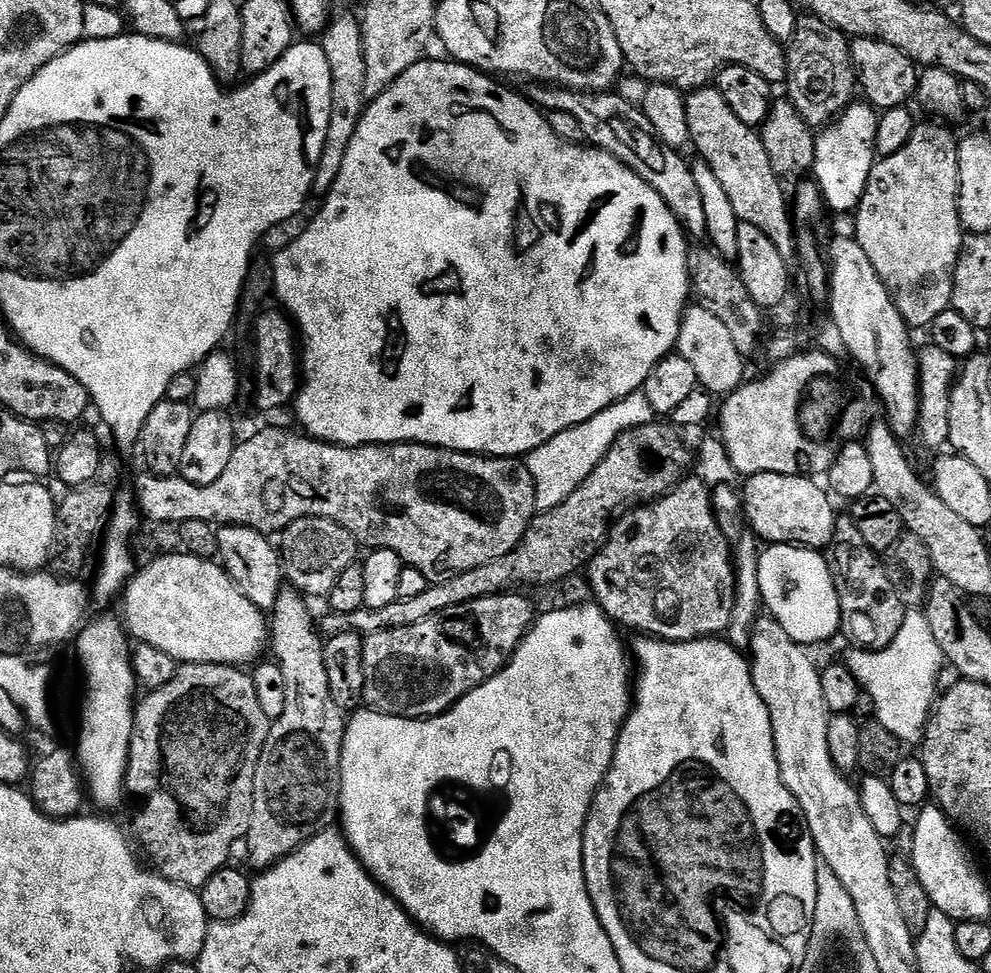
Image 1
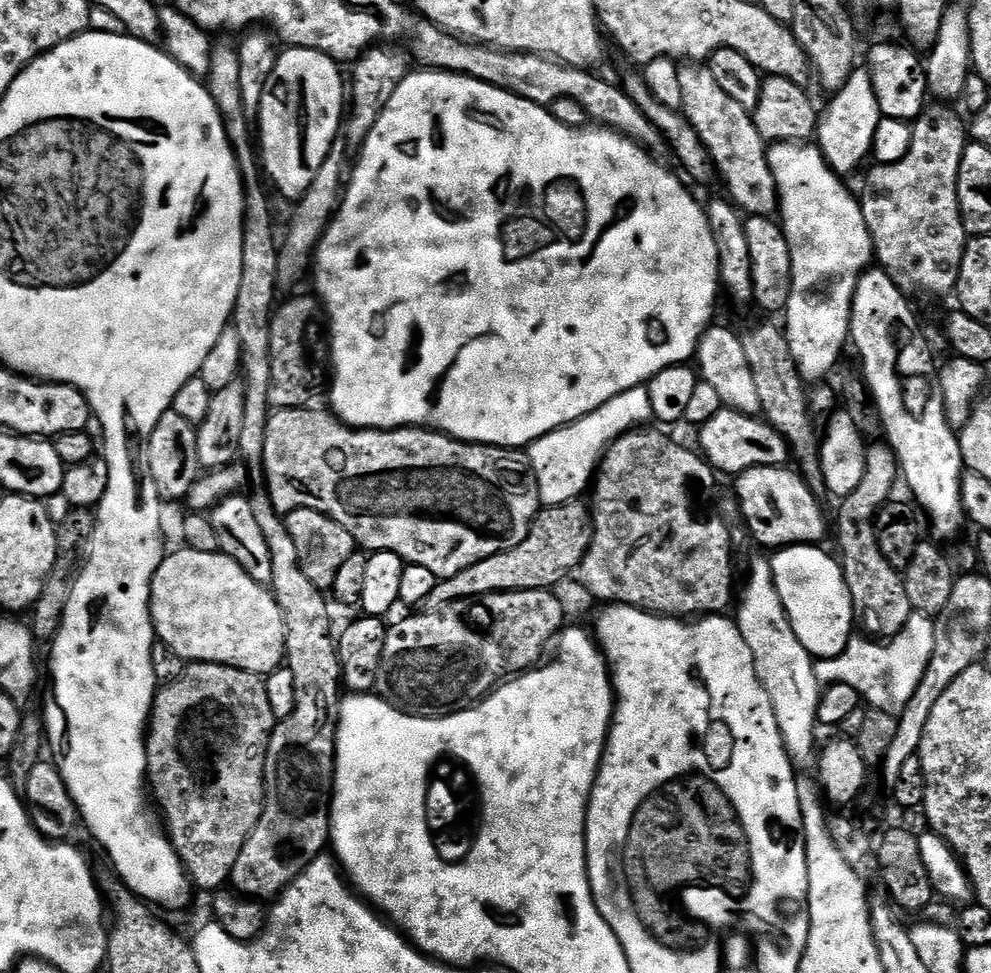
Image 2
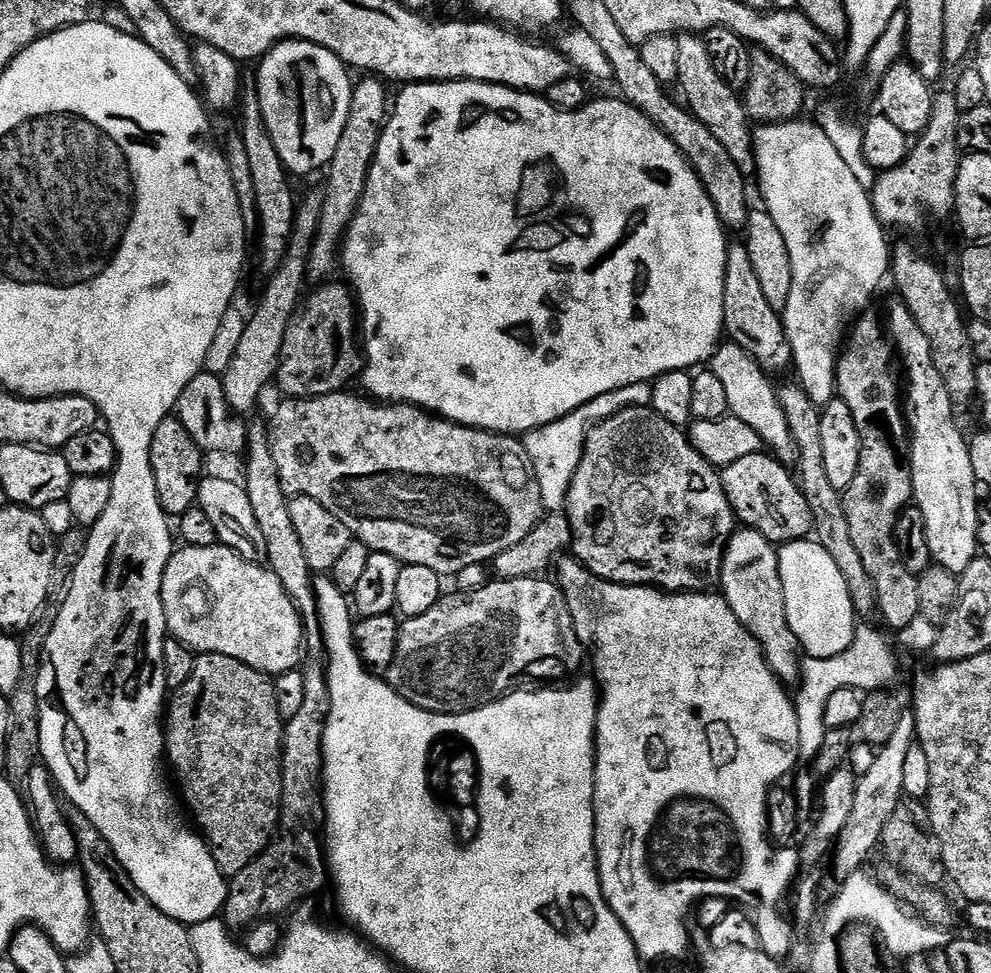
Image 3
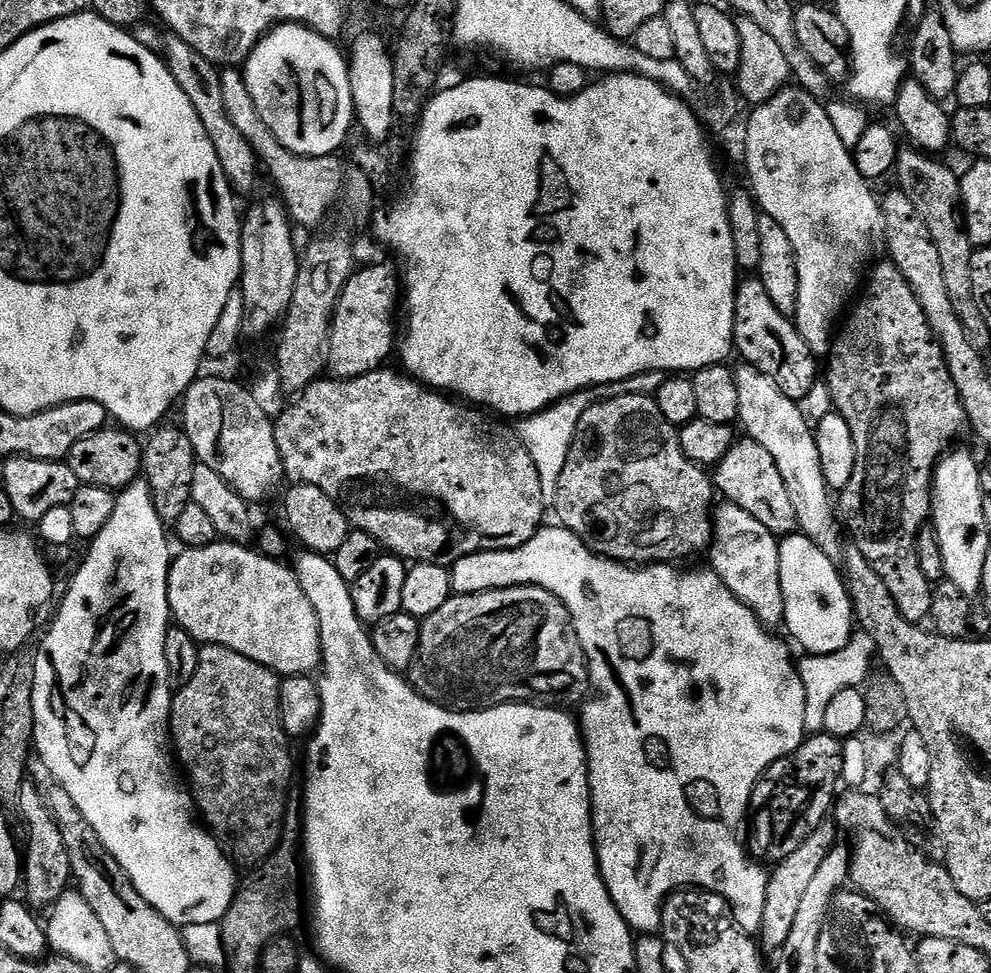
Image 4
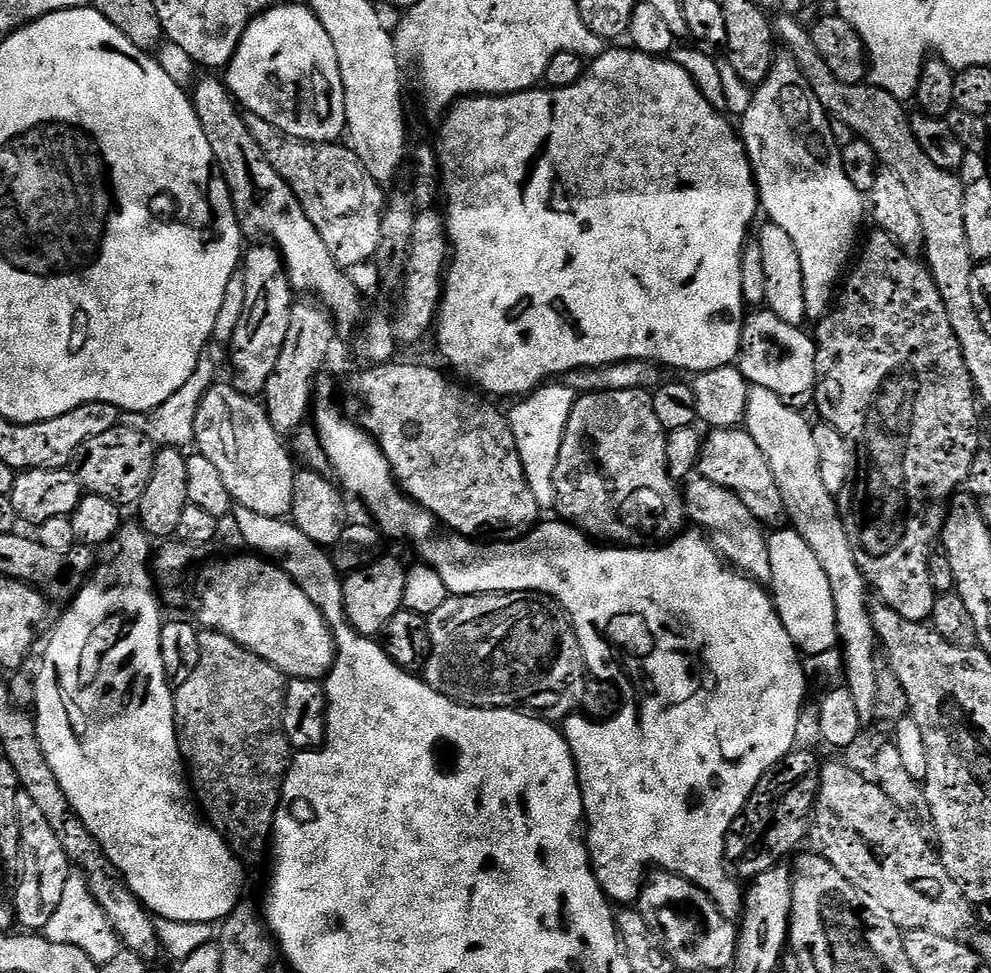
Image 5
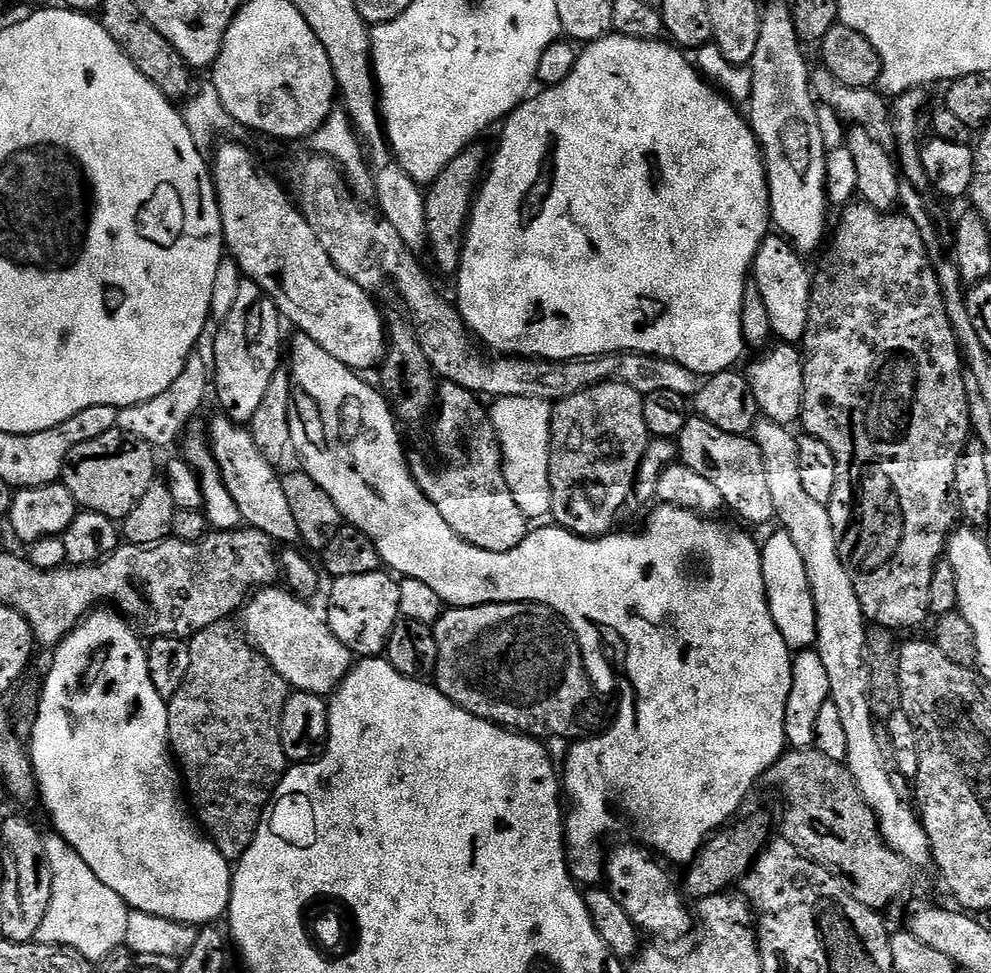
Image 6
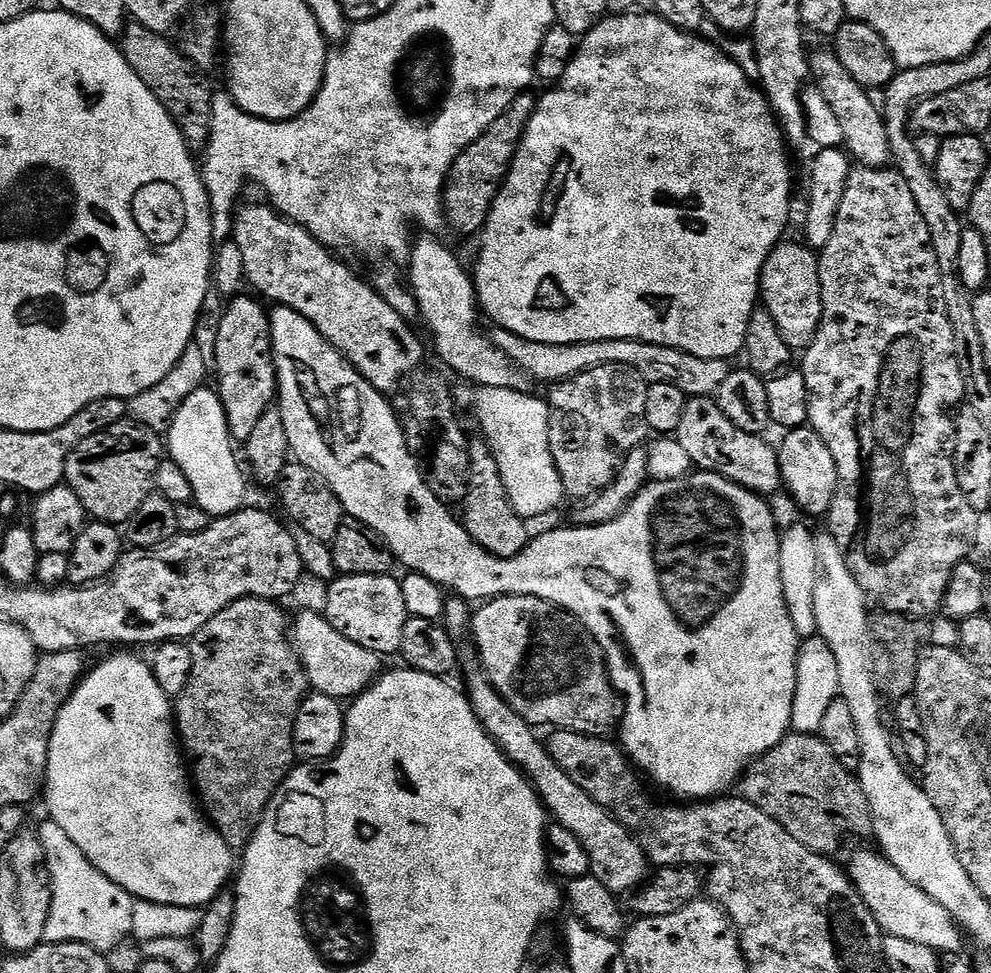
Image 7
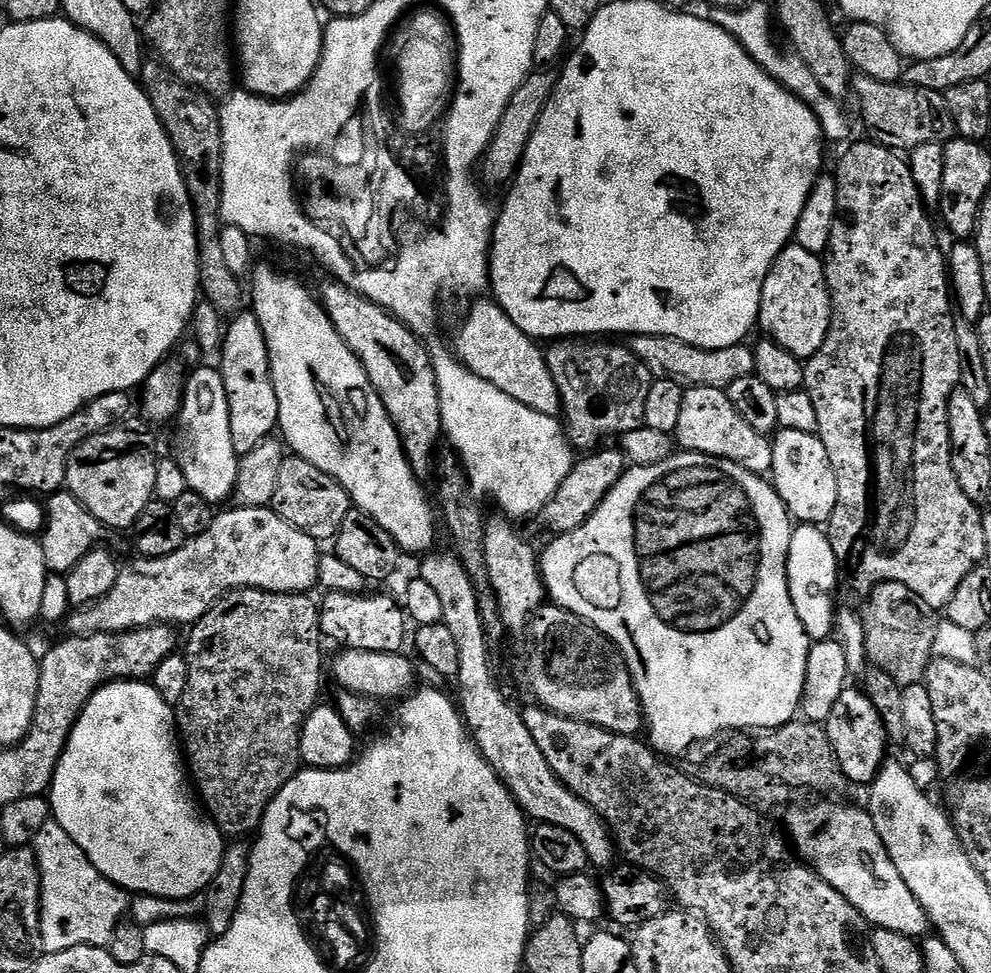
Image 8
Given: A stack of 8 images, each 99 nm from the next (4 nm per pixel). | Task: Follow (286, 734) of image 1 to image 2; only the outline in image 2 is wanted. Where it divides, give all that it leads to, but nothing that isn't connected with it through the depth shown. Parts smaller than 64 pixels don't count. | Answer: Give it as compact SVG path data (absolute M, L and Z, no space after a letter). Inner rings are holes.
M260 490L260 492L254 494L251 493L250 499L254 510L254 519L257 520L258 526L262 529L262 534L266 537L266 542L270 546L270 554L272 555L270 558L270 566L272 567L270 591L275 596L280 609L284 611L284 651L286 653L286 666L290 670L290 674L294 676L294 714L290 714L290 718L279 721L275 730L272 731L272 737L266 750L266 762L264 763L264 809L262 810L262 818L258 822L258 826L254 826L250 838L246 838L246 846L242 846L242 850L238 854L238 862L234 862L230 884L239 895L261 902L268 902L279 896L285 888L288 888L290 882L302 872L308 861L316 859L330 844L332 781L336 779L336 727L340 721L342 677L340 675L340 656L336 652L337 637L334 635L334 628L332 632L332 620L328 617L328 604L324 601L325 593L318 586L314 586L314 582L310 582L310 578L306 578L306 574L302 574L300 563L298 562L298 550L294 547L294 538L290 538L290 530L286 530L284 525L284 516L277 512L276 507L272 504L272 499L268 497L267 491Z

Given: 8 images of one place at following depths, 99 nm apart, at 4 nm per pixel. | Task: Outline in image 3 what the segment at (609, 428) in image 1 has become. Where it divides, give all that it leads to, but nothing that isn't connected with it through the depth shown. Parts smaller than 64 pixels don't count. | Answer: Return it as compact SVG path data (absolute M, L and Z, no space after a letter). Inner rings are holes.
M647 380L634 382L630 386L622 386L618 390L610 390L610 394L598 394L586 406L574 410L569 416L558 418L546 426L536 428L523 437L524 448L530 454L530 462L534 466L534 474L538 478L538 490L542 490L542 502L549 513L561 511L568 497L570 482L582 462L584 443L588 431L606 418L618 414L627 408L647 408L652 402L652 386Z

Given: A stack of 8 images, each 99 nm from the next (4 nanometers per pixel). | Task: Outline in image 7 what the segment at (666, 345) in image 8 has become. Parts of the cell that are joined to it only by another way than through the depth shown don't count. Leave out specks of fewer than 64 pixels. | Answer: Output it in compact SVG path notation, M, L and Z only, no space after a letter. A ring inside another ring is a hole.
M496 330L490 339L496 347L502 349L511 358L516 367L533 381L541 380L545 386L569 380L586 370L594 370L598 366L621 364L632 368L647 384L669 384L678 386L682 394L689 398L694 396L715 397L718 386L726 382L726 378L734 370L733 365L718 358L694 358L694 354L686 354L670 346L658 346L641 340L599 340L598 342L574 342L573 344L543 344L530 342L513 332Z

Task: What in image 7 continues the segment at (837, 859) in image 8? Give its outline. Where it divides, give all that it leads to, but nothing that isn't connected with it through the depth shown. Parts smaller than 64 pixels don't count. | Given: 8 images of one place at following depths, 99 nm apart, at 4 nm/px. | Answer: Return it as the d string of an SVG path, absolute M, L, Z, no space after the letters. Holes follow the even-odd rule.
M879 851L854 853L848 868L846 864L846 875L879 922L881 933L922 942L922 946L930 946L937 954L956 954L963 949L960 947L966 940L955 918L938 906L930 894L907 880Z

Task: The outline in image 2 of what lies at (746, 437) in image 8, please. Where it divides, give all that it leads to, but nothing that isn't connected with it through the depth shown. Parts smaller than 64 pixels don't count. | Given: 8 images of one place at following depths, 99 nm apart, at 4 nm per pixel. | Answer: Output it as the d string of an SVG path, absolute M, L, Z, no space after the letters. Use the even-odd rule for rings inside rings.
M788 466L751 468L735 477L734 484L736 484L736 500L740 503L740 512L744 515L744 520L748 523L753 538L762 547L779 550L790 548L794 544L816 546L821 543L820 539L824 536L824 512L820 509L821 501L812 493L810 486L804 481L799 471Z

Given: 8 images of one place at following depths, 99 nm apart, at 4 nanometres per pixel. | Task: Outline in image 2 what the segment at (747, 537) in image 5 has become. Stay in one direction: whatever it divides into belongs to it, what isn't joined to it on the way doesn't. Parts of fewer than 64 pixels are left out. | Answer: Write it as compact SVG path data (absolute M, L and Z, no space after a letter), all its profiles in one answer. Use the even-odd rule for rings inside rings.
M771 559L756 560L749 566L744 593L741 596L739 593L735 608L736 625L742 638L746 638L746 646L750 646L750 654L754 654L754 670L758 680L762 682L766 694L770 694L770 706L774 706L774 718L778 718L778 728L782 730L788 755L797 765L811 765L818 752L816 715L822 691L821 677L817 673L814 658L806 646L798 642L798 634L794 634L794 626L790 626L782 598L778 598Z

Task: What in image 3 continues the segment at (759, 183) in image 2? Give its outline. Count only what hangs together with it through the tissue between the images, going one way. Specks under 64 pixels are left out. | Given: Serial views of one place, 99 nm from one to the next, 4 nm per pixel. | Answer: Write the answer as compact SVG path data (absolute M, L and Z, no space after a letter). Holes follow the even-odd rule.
M680 34L676 36L678 42L678 78L676 84L684 91L683 103L722 142L726 154L734 158L737 166L745 174L755 173L756 155L752 152L752 137L754 135L753 121L748 119L748 112L744 108L743 99L737 89L726 86L718 70L714 70L714 61L710 59L710 50L706 50L703 39L696 34Z

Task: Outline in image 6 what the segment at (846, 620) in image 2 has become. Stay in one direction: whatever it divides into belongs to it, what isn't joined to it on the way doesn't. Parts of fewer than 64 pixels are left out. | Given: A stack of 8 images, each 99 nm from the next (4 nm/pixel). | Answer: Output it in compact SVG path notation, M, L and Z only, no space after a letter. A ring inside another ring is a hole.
M779 530L768 541L763 541L762 555L764 557L764 581L768 586L768 609L772 612L778 630L793 650L811 649L817 643L816 631L816 599L812 596L812 582L808 577L808 566L794 538L786 530Z

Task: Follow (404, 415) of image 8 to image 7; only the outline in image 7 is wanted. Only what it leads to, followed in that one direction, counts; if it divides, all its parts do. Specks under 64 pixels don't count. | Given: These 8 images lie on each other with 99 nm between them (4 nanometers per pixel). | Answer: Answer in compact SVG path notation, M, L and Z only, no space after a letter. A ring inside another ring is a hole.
M264 204L250 205L232 221L231 239L235 240L238 250L242 250L245 281L251 287L253 284L257 288L255 291L265 301L273 300L273 305L302 314L302 318L314 325L322 338L326 338L328 345L335 348L356 369L357 374L366 378L374 390L391 394L404 379L407 381L413 374L419 373L424 348L412 330L413 325L404 320L402 314L390 306L390 302L381 298L367 279L359 280L342 261L335 260L332 257L335 255L316 241L301 224L295 224L287 216L281 216L275 208Z

